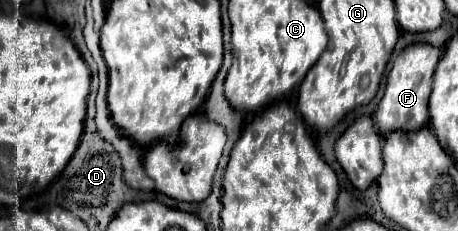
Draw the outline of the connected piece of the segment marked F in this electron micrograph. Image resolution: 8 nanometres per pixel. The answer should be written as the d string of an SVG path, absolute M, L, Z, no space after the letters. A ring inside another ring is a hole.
M411 43L395 59L389 75L383 99L377 105L375 123L381 133L389 131L413 131L427 125L429 121L429 93L431 93L431 75L441 57L441 49L429 43Z

